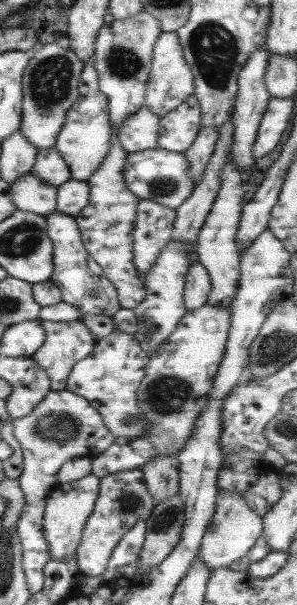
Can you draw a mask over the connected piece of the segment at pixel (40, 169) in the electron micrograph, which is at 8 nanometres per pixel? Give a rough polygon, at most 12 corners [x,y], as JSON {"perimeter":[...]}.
{"perimeter":[[54,146],[37,150],[30,173],[59,187],[70,179]]}

